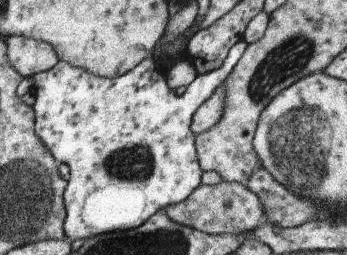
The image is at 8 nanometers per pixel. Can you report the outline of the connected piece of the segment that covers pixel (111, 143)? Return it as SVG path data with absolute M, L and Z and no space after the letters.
M244 39L239 41L217 70L196 76L180 92L167 84L164 73L158 69L159 61L152 57L143 59L128 73L112 79L101 78L62 60L56 62L51 70L33 76L33 130L48 148L54 161L58 165L66 164L70 169L63 193L67 213L63 230L68 238L88 239L140 227L156 212L184 201L202 184L203 171L197 158L191 119L200 104L226 81L247 47Z

